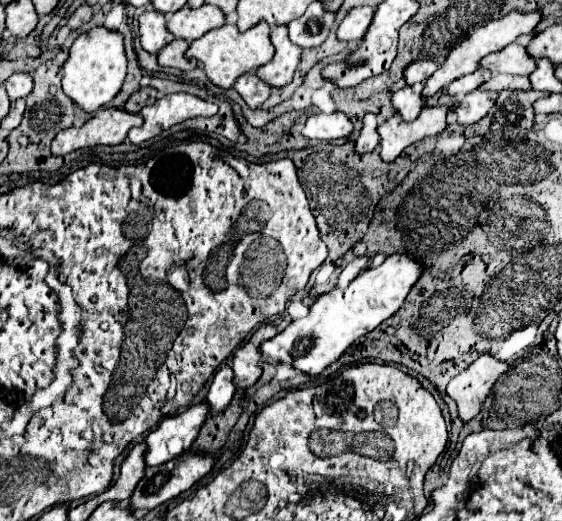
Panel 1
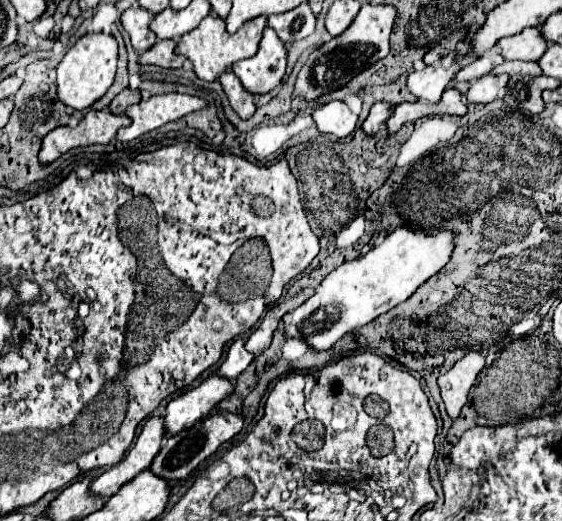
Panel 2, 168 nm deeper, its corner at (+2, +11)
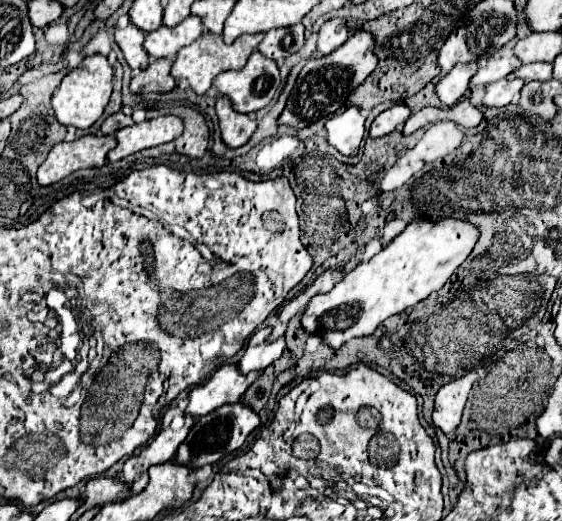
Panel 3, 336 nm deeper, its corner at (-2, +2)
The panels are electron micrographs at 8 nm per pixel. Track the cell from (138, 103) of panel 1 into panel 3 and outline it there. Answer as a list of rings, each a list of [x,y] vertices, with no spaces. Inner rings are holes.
[[[117,112],[117,114],[111,114],[111,116],[101,124],[101,132],[103,132],[103,134],[115,134],[117,130],[121,130],[121,128],[125,128],[125,126],[129,126],[129,124],[133,124],[133,118],[131,118],[131,116],[125,116],[123,112]]]

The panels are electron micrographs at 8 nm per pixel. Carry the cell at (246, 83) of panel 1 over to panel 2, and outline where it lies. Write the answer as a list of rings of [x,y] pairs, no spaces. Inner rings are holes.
[[[231,71],[221,75],[221,87],[229,99],[231,109],[241,117],[241,119],[249,119],[255,113],[255,103],[253,103],[253,95],[247,93],[243,89],[243,85],[237,81],[237,77],[233,77]]]

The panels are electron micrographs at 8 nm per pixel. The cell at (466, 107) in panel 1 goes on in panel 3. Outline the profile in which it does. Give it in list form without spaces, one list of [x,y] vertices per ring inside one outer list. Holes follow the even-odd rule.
[[[499,80],[489,84],[483,96],[483,106],[507,106],[515,98],[515,94],[519,94],[521,86],[521,80]]]

